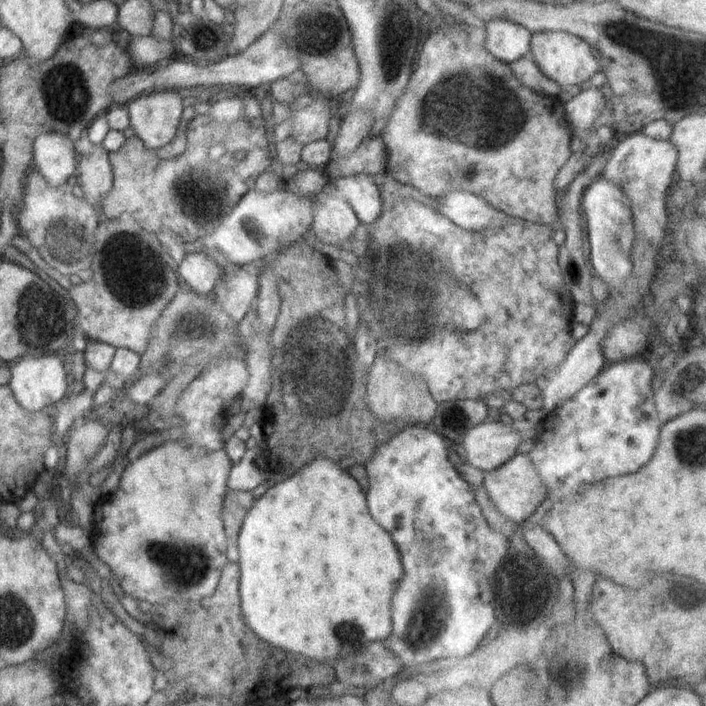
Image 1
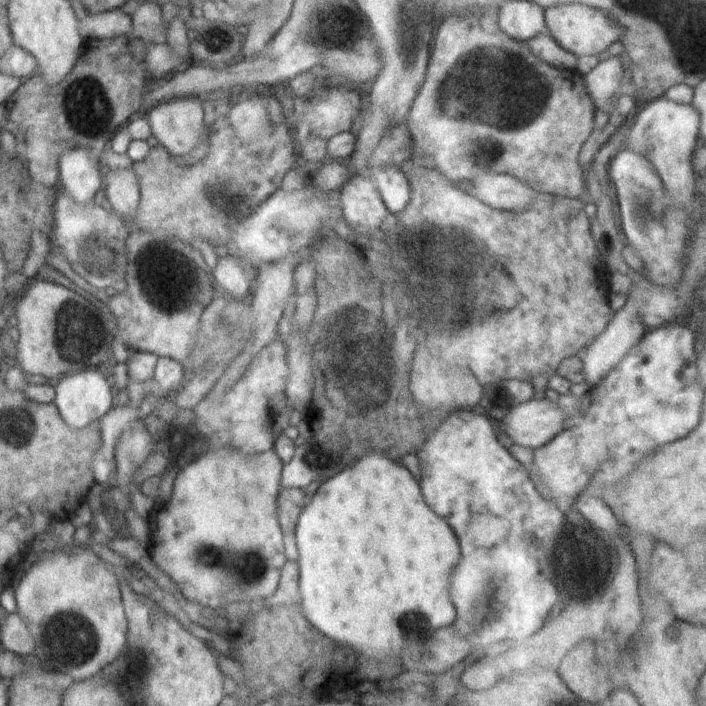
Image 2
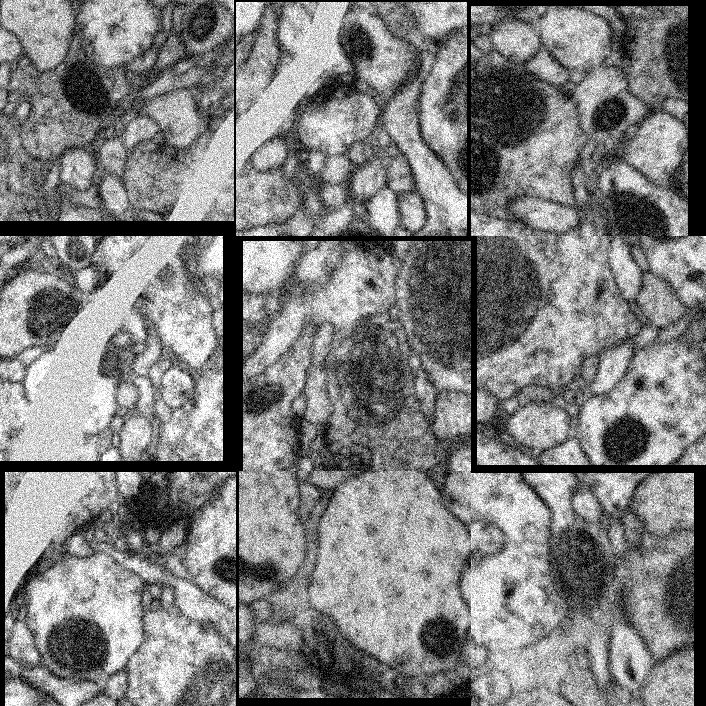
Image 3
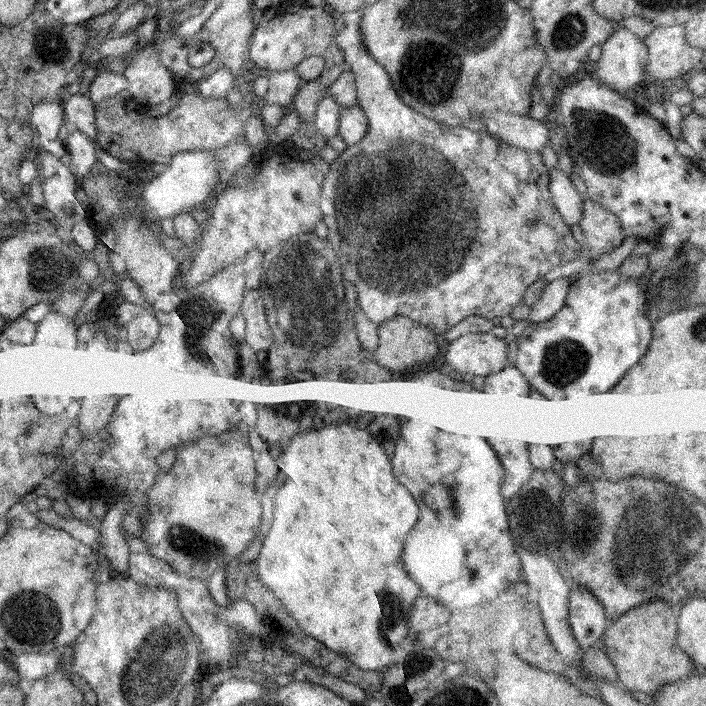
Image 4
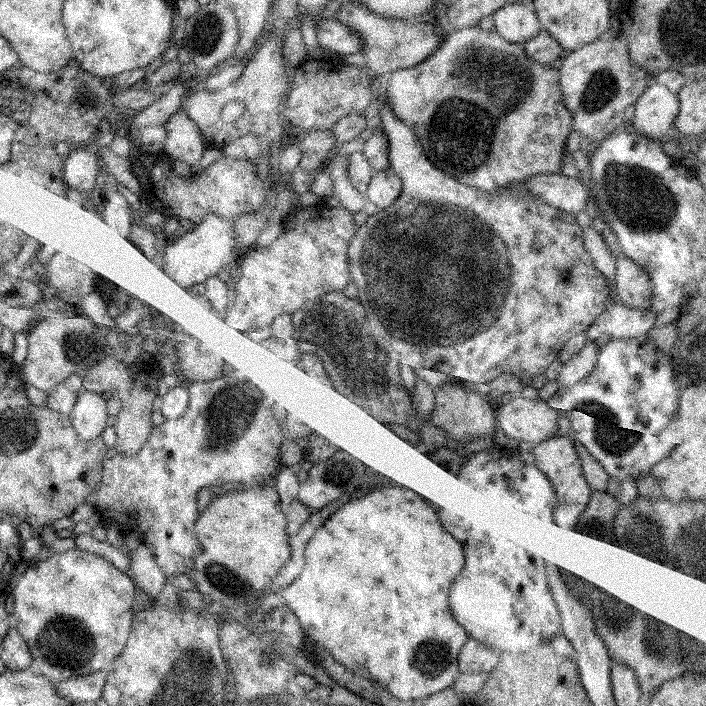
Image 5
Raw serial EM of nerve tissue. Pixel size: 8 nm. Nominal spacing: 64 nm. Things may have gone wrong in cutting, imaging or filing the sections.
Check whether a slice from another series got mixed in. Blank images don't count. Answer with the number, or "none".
none

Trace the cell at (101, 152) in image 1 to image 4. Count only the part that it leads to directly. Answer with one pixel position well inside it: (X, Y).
(82, 150)

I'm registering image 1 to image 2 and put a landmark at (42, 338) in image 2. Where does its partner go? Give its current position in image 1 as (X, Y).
(3, 320)

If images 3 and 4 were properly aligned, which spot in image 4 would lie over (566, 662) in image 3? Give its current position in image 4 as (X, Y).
(522, 618)

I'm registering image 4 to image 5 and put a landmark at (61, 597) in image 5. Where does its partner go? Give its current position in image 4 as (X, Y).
(22, 573)

